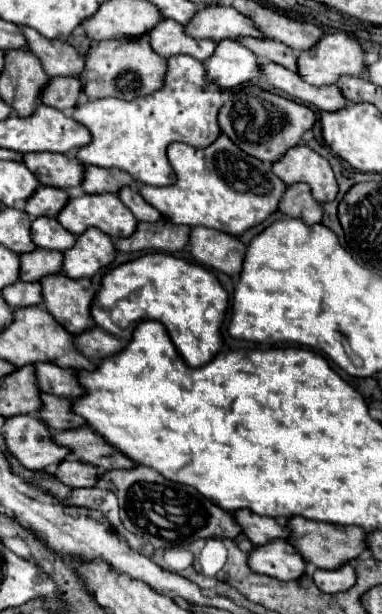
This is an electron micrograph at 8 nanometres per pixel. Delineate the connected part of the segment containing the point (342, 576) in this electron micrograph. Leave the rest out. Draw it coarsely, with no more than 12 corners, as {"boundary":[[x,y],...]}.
{"boundary":[[351,564],[339,570],[315,570],[321,592],[337,594],[357,582]]}

